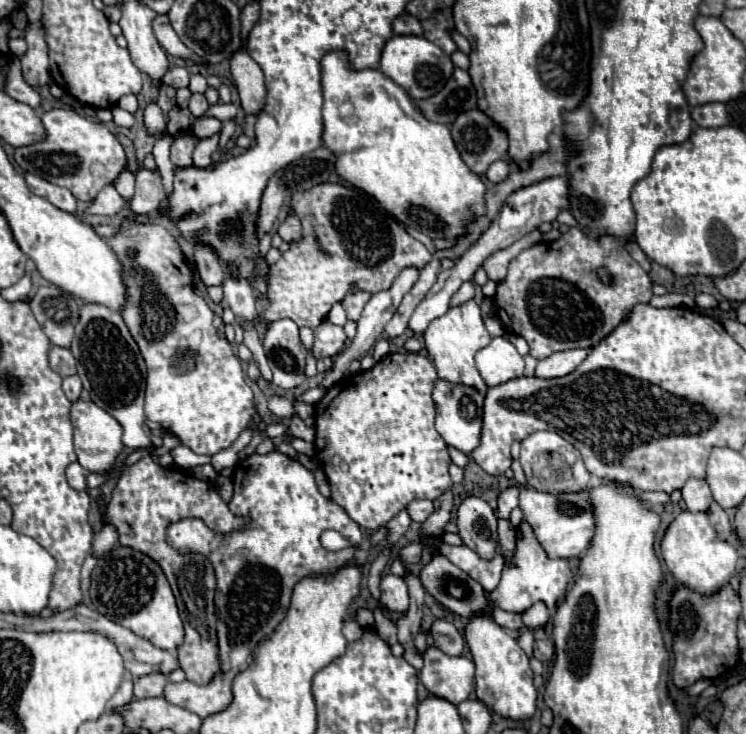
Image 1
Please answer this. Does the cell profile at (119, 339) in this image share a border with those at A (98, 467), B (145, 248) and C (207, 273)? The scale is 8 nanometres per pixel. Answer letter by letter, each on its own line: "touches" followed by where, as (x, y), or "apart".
A: touches (113, 417)
B: touches (141, 357)
C: apart

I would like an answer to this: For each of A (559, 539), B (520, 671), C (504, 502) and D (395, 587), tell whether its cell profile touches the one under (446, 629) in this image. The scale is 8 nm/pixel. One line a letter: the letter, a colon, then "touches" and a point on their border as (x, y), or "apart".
A: apart
B: touches (464, 639)
C: apart
D: apart

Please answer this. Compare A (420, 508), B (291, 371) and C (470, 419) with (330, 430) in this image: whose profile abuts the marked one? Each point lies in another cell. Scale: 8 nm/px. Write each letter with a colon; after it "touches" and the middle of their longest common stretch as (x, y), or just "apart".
A: touches (419, 498)
B: apart
C: touches (435, 414)

